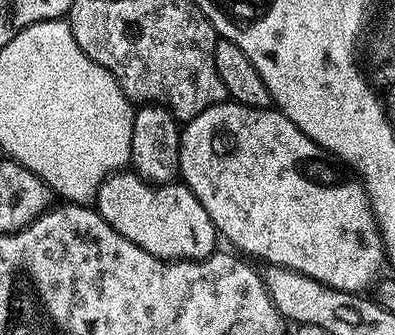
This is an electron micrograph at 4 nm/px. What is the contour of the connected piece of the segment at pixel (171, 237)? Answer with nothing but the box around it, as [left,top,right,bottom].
[95,170,219,260]

